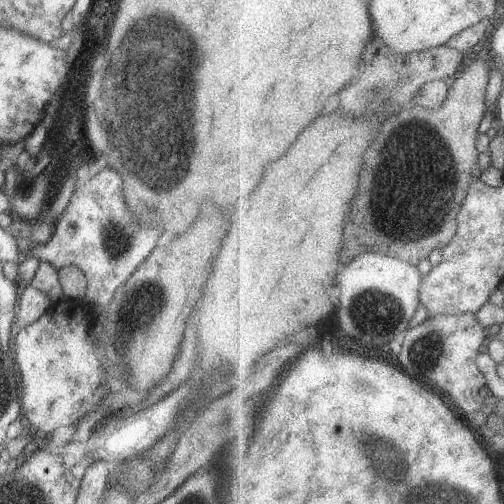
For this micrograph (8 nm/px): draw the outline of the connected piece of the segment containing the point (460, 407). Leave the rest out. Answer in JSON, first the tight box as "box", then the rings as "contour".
{"box":[402,313,493,416],"contour":[[[474,313],[457,315],[438,315],[430,317],[425,323],[416,325],[406,332],[402,364],[416,376],[426,376],[446,394],[453,397],[455,409],[463,416],[482,410],[486,396],[493,395],[488,389],[488,378],[479,367],[480,355],[487,350],[490,335],[479,316]]]}

